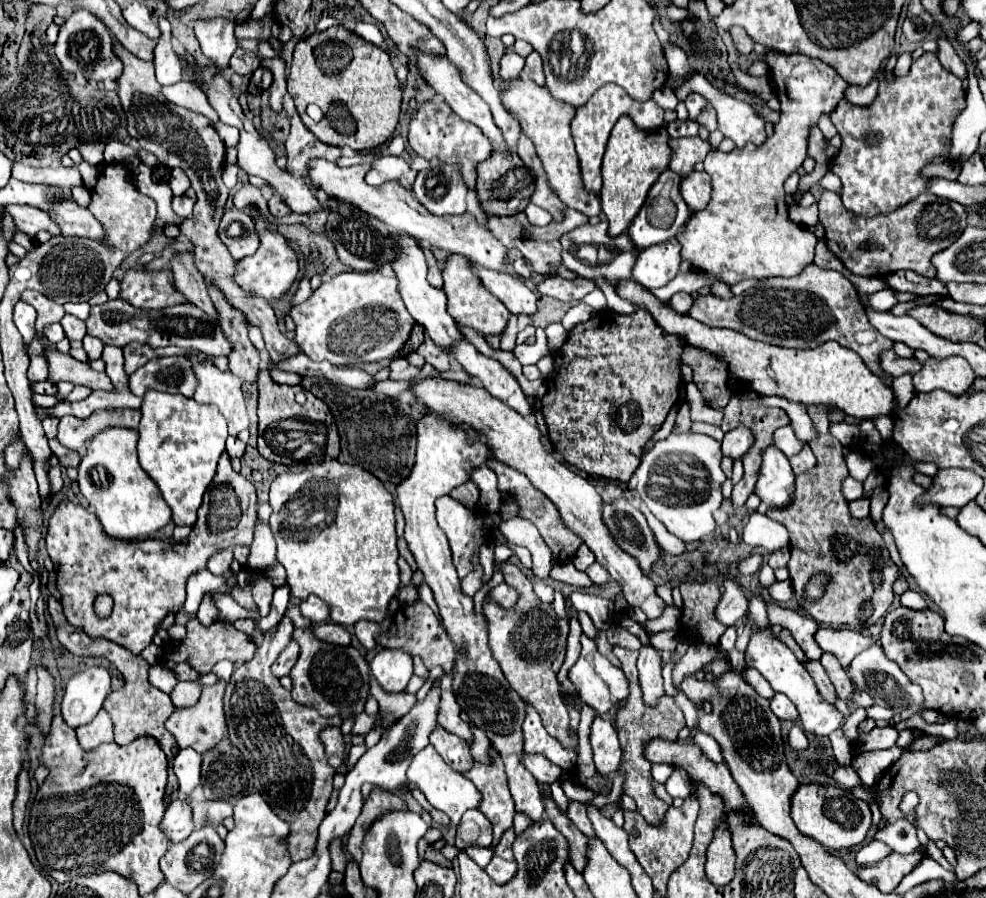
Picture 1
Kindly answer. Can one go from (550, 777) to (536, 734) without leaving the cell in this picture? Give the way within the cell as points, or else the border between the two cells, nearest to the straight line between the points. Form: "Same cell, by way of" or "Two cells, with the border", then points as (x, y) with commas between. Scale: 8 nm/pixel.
Two cells, with the border (523, 752), (530, 755), (544, 756), (554, 765), (561, 767), (563, 772)

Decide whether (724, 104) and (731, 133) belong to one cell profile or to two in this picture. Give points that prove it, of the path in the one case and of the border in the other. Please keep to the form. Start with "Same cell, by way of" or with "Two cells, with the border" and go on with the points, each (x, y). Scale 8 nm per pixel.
Same cell, by way of (727, 119)

